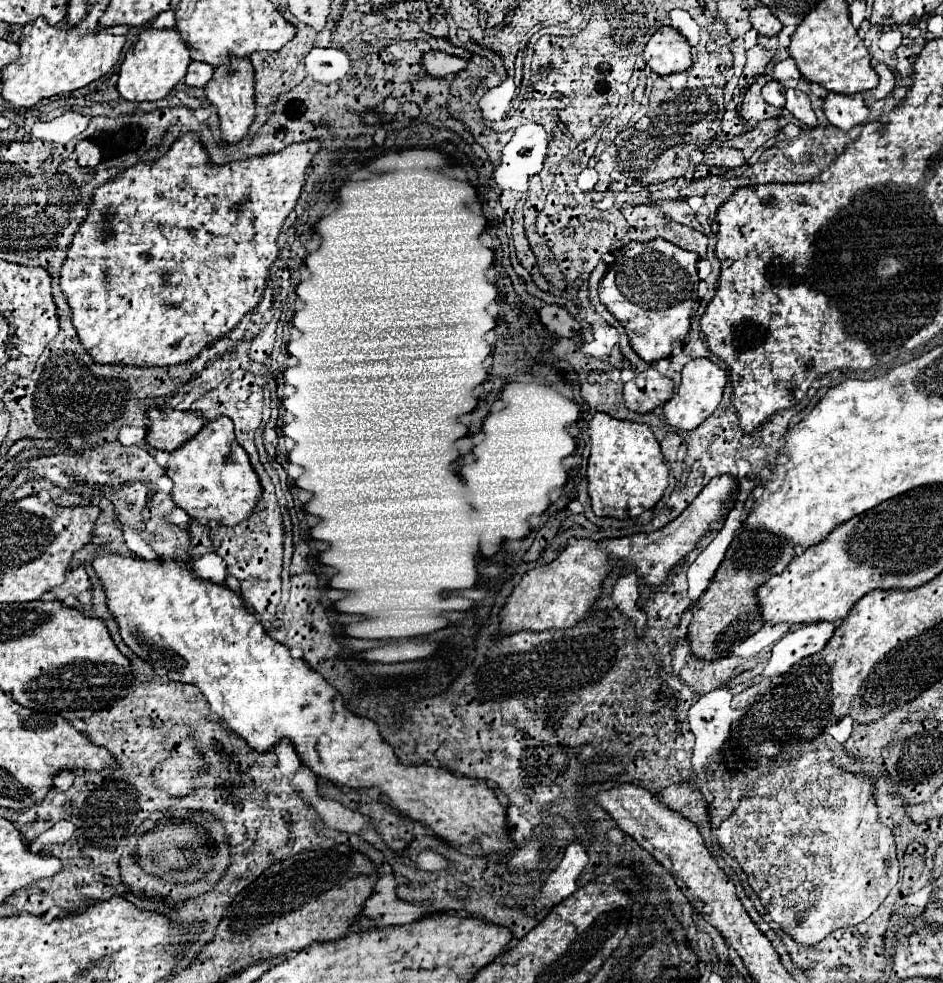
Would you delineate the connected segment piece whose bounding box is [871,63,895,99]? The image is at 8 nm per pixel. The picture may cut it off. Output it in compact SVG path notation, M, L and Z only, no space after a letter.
M877 63L875 71L879 75L879 85L875 89L871 89L871 93L875 95L875 99L883 99L883 97L887 97L893 91L893 83L895 83L893 81L893 73L883 63Z

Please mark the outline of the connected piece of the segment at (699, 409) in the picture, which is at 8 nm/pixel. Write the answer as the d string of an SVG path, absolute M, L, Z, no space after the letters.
M699 357L689 361L683 371L681 371L681 387L677 391L677 395L673 395L665 405L663 405L663 415L665 421L671 427L677 427L681 431L691 431L695 427L699 427L719 405L723 389L727 383L727 371L721 369L717 363L713 363L707 357Z

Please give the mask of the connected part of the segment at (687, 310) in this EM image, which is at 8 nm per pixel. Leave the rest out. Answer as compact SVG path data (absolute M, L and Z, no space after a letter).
M653 239L647 243L631 241L625 245L615 261L607 267L605 277L599 281L599 299L609 309L609 313L621 321L621 325L627 329L627 335L631 339L633 351L645 361L645 363L657 363L659 359L667 359L675 347L681 347L691 325L693 305L697 303L697 263L699 255L689 253L677 245L671 245L663 239Z

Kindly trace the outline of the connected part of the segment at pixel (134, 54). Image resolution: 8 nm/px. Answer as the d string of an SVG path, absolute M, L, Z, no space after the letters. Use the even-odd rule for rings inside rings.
M145 29L125 53L119 69L117 91L123 99L133 103L165 99L171 89L185 77L189 63L189 49L185 47L181 35L177 35L175 29Z

